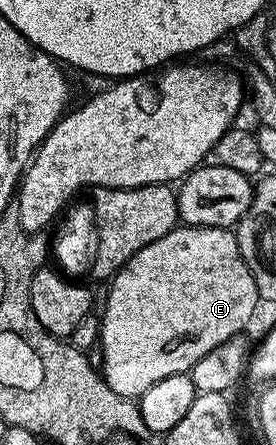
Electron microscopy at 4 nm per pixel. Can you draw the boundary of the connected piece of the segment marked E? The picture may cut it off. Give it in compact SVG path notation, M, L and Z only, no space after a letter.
M179 225L174 230L169 231L160 241L152 241L144 249L140 249L126 262L117 275L109 280L110 292L106 295L106 312L100 315L100 352L102 351L102 363L100 362L100 374L112 389L112 393L119 395L121 399L137 400L156 381L164 381L164 377L173 375L184 375L191 367L204 357L204 353L212 353L224 341L241 336L242 330L250 323L250 318L254 315L254 310L260 306L256 281L244 261L244 257L238 248L238 237L233 230L224 227L191 227L189 225Z

